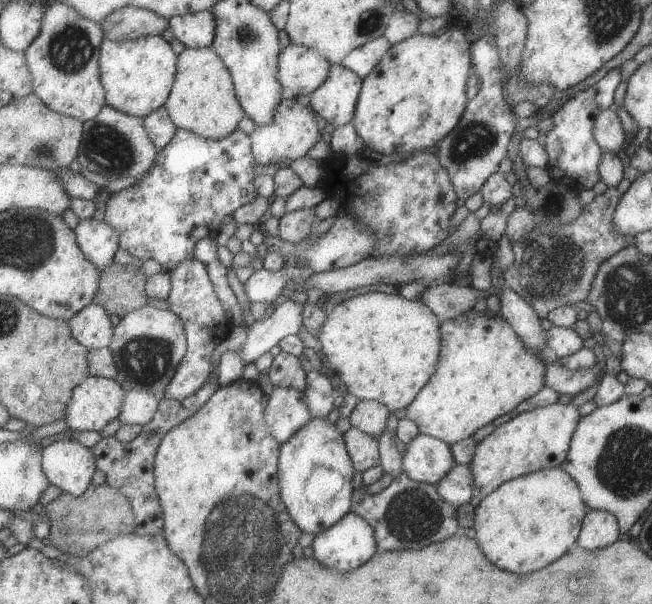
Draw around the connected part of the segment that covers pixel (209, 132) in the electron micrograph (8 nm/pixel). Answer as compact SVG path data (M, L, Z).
M213 47L189 48L178 56L176 84L165 106L178 129L221 140L236 132L247 115L237 96L232 71Z

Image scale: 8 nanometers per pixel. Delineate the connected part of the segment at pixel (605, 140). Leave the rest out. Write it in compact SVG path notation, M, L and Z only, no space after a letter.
M605 108L593 117L592 135L602 151L616 155L625 146L624 130L613 108Z

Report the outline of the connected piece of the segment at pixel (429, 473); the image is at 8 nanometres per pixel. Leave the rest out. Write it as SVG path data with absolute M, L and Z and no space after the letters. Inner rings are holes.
M417 433L406 445L402 472L418 483L434 485L453 466L449 445L438 438Z

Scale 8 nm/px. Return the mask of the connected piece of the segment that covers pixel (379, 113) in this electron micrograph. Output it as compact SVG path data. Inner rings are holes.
M444 28L433 35L415 33L401 42L391 44L391 48L360 86L359 100L351 123L363 139L364 146L386 155L434 149L437 142L457 126L466 107L466 80L472 73L471 43L472 39L459 28Z

